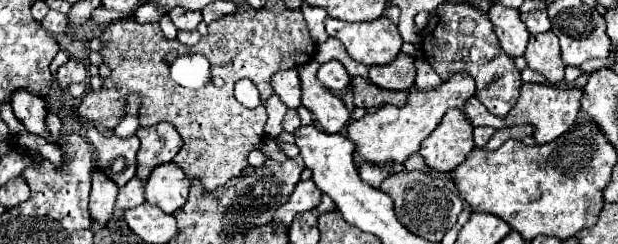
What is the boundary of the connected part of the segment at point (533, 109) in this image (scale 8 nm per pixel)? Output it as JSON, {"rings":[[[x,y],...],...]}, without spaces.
{"rings":[[[523,83],[521,87],[521,97],[519,101],[515,103],[515,107],[509,111],[509,115],[505,118],[500,118],[491,114],[477,97],[471,97],[465,107],[463,107],[463,113],[471,119],[471,123],[475,127],[479,126],[491,126],[495,129],[502,129],[507,127],[513,127],[513,125],[533,125],[535,127],[535,141],[539,145],[543,143],[549,143],[553,139],[557,139],[559,135],[563,135],[571,125],[577,123],[577,115],[579,115],[579,105],[581,105],[581,95],[583,95],[583,89],[581,87],[573,87],[573,89],[559,89],[559,87],[553,87],[549,83]]]}

